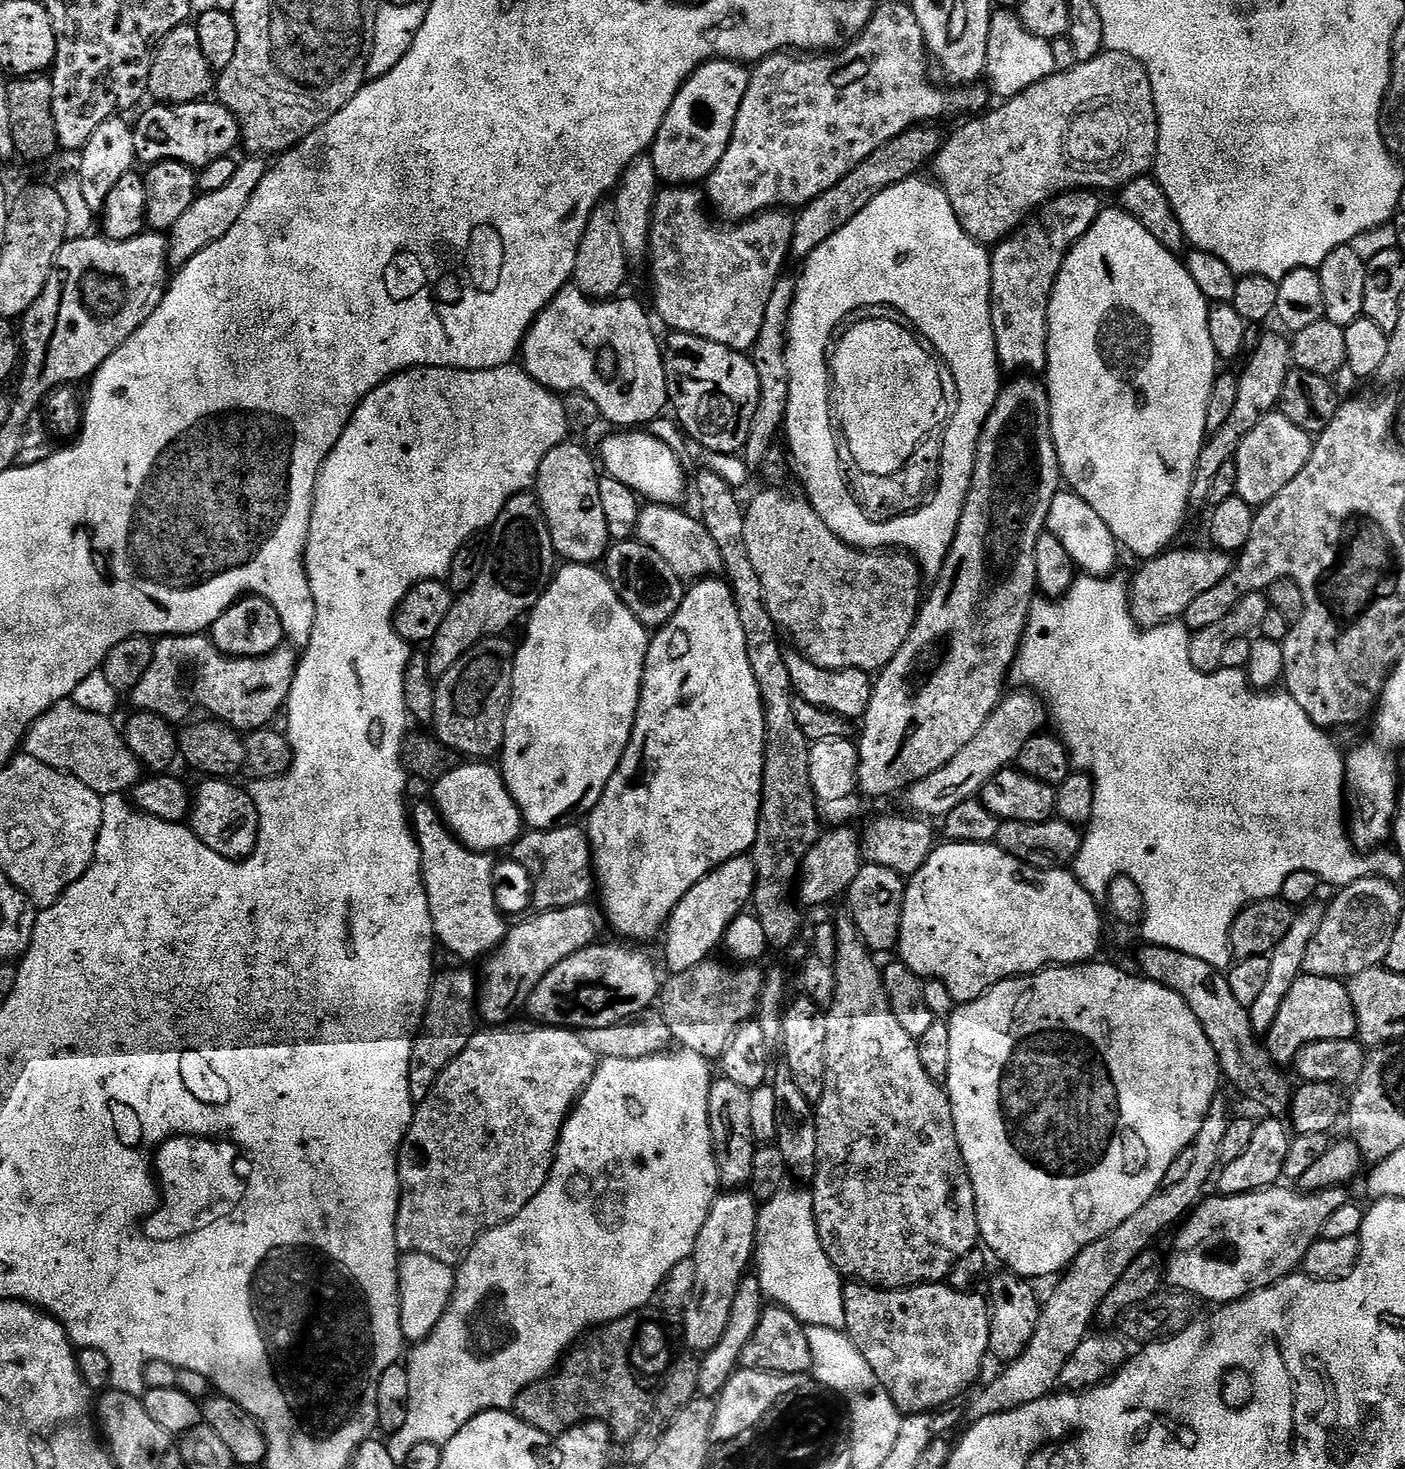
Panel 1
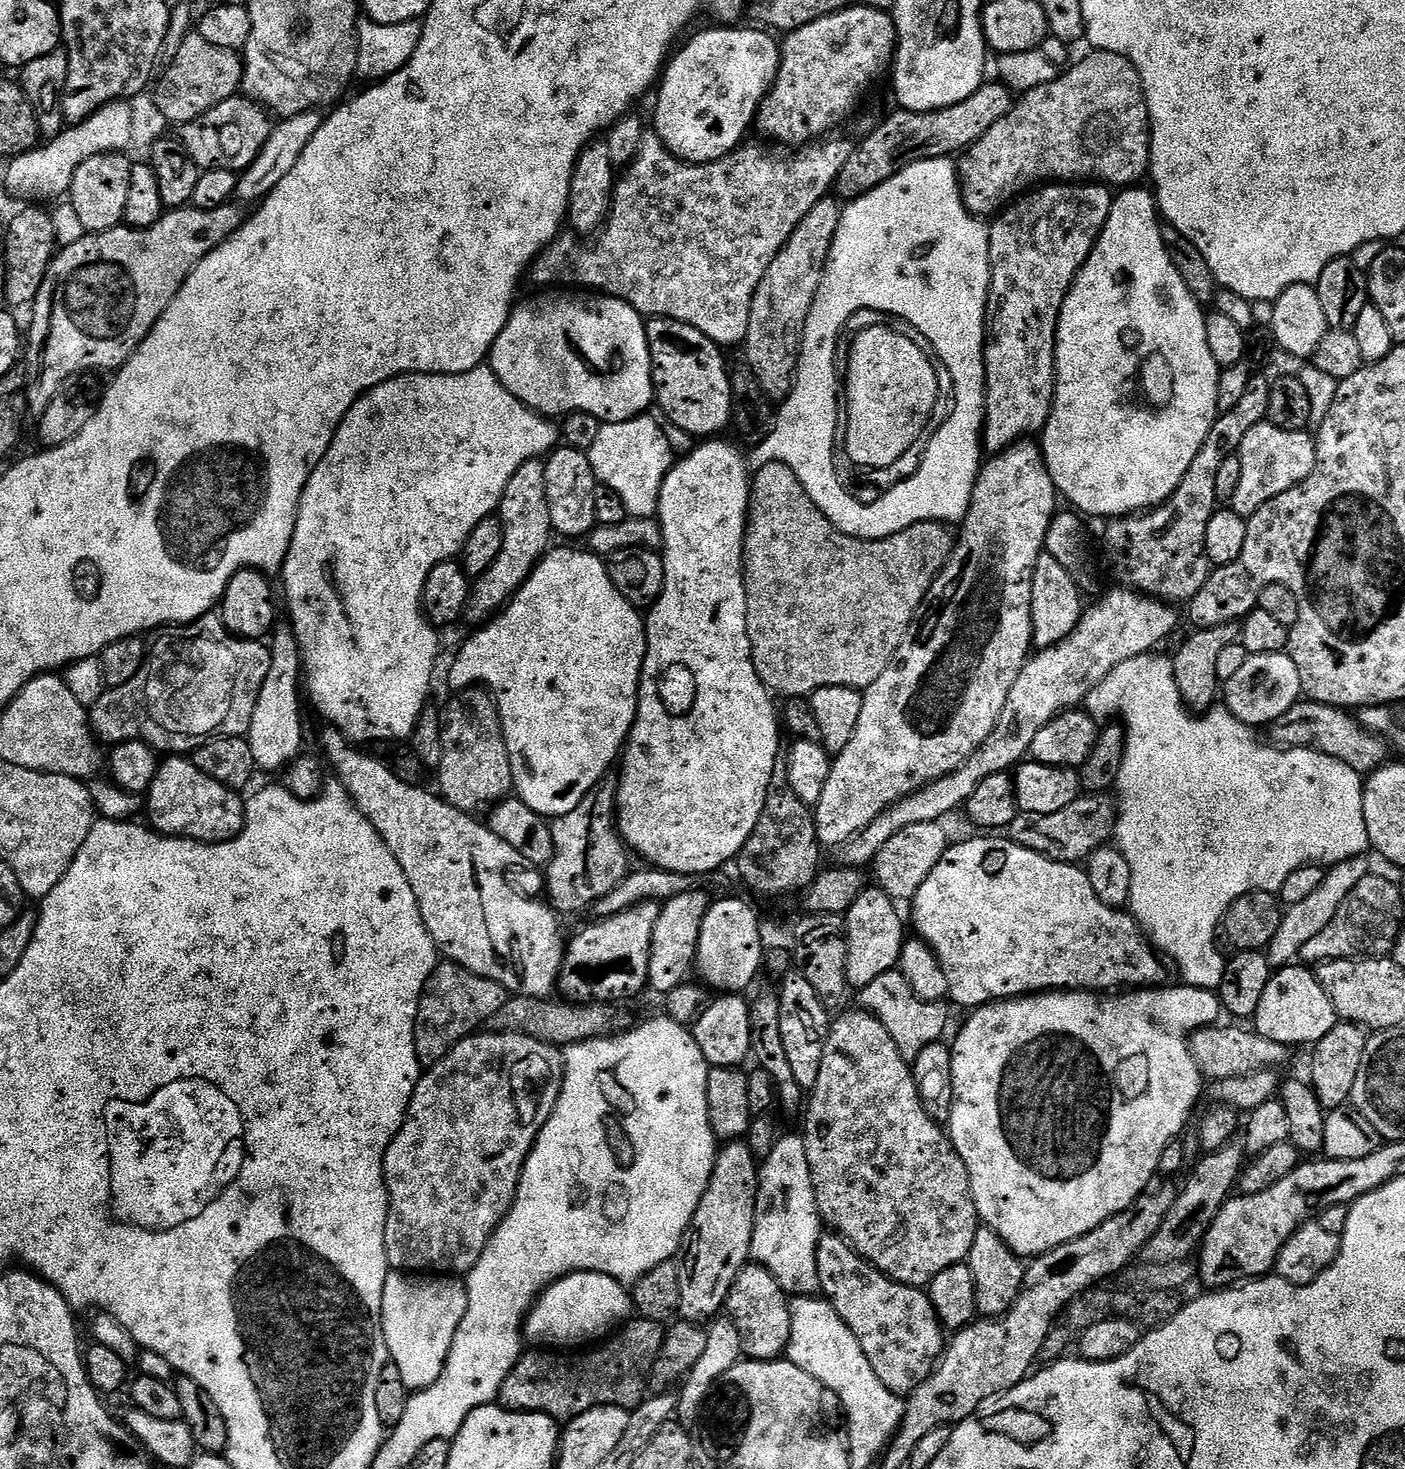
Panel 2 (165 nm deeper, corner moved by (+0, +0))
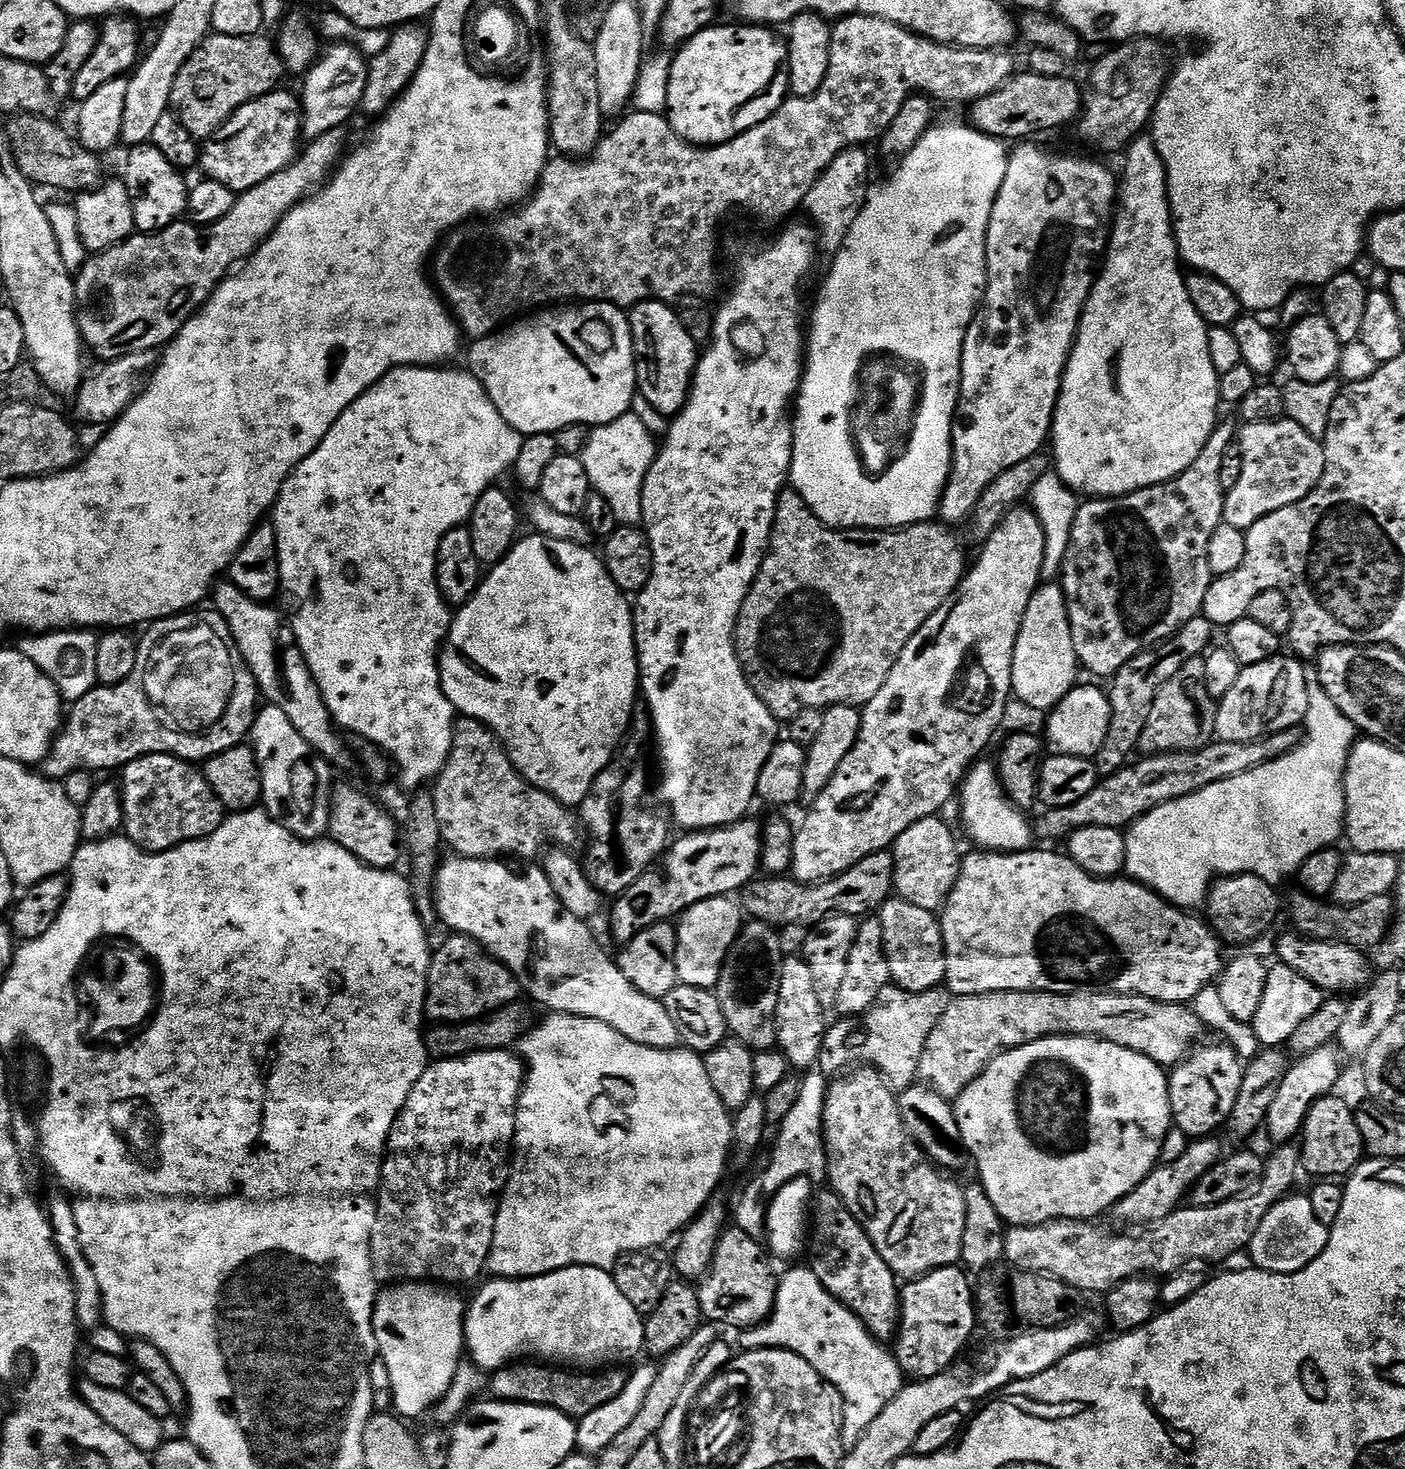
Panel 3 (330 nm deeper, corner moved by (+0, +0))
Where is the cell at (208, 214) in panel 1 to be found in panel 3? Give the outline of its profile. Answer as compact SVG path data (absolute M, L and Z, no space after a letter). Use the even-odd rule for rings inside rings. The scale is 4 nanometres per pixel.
M336 42L323 49L322 55L303 77L302 132L309 141L326 134L328 130L345 127L347 120L357 114L363 90L366 89L368 65L369 61L355 43Z

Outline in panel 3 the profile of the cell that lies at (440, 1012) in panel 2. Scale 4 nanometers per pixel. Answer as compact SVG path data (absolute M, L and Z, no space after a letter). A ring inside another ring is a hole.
M452 934L440 945L435 945L432 952L432 961L428 971L428 993L424 999L424 1011L429 1021L436 1024L465 1024L484 1016L487 1012L498 1010L507 1004L517 1003L518 985L514 974L504 963L489 956L484 947L468 936Z

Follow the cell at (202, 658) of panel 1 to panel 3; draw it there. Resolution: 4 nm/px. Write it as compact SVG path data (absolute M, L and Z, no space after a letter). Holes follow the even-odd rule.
M189 610L180 613L179 616L165 616L163 620L157 620L147 625L144 637L138 640L138 662L134 662L134 674L130 674L130 678L126 678L121 684L113 684L111 686L98 686L94 690L90 690L90 694L86 694L86 698L75 701L71 705L70 711L67 713L63 728L56 741L52 744L52 748L48 751L48 756L42 761L43 775L50 780L64 781L71 772L83 772L85 770L99 774L107 768L123 769L125 764L132 760L138 759L139 756L153 756L156 752L166 752L170 756L177 756L179 760L189 762L203 762L209 760L211 756L222 754L222 750L230 750L237 746L243 745L249 739L252 723L256 721L256 713L258 711L258 689L254 674L250 674L250 670L246 666L246 662L242 658L242 654L238 650L238 646L234 642L234 638L230 634L230 626L226 626L226 622L214 610L208 612L200 612L201 610Z

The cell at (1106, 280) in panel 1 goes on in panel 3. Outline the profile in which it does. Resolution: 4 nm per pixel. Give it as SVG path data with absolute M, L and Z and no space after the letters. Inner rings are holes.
M1141 134L1128 145L1123 153L1124 173L1119 173L1118 176L1118 203L1114 209L1114 219L1108 237L1108 246L1102 257L1102 267L1099 269L1095 284L1092 285L1092 292L1088 296L1086 306L1080 315L1080 325L1076 330L1076 340L1072 343L1072 352L1068 355L1068 365L1064 371L1064 377L1060 383L1060 396L1056 399L1056 413L1052 416L1052 430L1050 433L1050 451L1051 459L1054 461L1055 475L1060 476L1062 482L1067 488L1079 494L1084 498L1111 498L1113 496L1129 496L1131 492L1137 492L1143 488L1149 488L1155 484L1161 484L1167 480L1174 480L1178 474L1182 474L1194 462L1194 458L1198 458L1198 454L1202 454L1202 446L1206 446L1206 442L1210 438L1210 434L1216 429L1218 417L1216 411L1222 408L1222 385L1220 382L1220 373L1214 370L1214 362L1210 362L1210 342L1208 341L1209 325L1198 314L1198 310L1194 310L1194 302L1190 302L1190 294L1186 290L1185 273L1180 273L1182 269L1182 261L1180 259L1180 250L1176 247L1176 236L1172 232L1172 211L1170 210L1170 202L1168 201L1168 172L1164 168L1162 158L1156 149L1156 143L1153 142L1151 135Z

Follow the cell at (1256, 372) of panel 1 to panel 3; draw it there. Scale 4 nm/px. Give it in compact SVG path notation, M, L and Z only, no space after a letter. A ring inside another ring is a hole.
M1217 423L1216 429L1210 434L1206 446L1202 446L1202 454L1194 458L1194 462L1182 474L1178 474L1174 480L1167 480L1161 484L1155 484L1149 488L1143 488L1137 492L1131 492L1129 496L1113 496L1111 498L1088 498L1077 507L1074 526L1070 530L1070 542L1066 554L1062 558L1064 564L1060 568L1058 583L1064 590L1068 617L1070 618L1070 634L1074 638L1074 650L1079 667L1096 676L1111 678L1116 671L1130 658L1134 658L1139 652L1145 652L1148 648L1155 648L1169 640L1190 618L1201 615L1206 598L1206 590L1214 579L1210 570L1210 562L1206 559L1206 546L1210 546L1210 534L1218 530L1218 526L1224 518L1224 497L1226 489L1222 486L1222 458L1228 448L1233 447L1238 436L1237 425Z

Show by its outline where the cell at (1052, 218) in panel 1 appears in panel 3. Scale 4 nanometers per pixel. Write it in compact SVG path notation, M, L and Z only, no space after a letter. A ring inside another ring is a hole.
M1020 142L1009 151L1006 178L1002 182L1002 190L998 190L998 198L994 202L994 210L988 223L988 285L984 291L982 310L977 312L975 320L968 328L962 346L962 378L960 379L960 397L956 407L956 417L952 423L952 473L944 487L940 499L938 516L941 521L956 526L959 520L973 515L976 503L982 498L986 486L1010 470L1010 466L1018 466L1026 458L1037 455L1040 448L1049 443L1052 430L1052 416L1056 413L1056 399L1060 396L1060 383L1068 365L1068 355L1072 352L1072 343L1076 340L1076 330L1080 325L1080 315L1086 306L1092 285L1096 282L1098 265L1108 246L1108 237L1114 219L1114 209L1118 203L1118 180L1104 164L1096 160L1083 160L1080 156L1059 156L1056 152L1047 152L1039 148L1036 142Z

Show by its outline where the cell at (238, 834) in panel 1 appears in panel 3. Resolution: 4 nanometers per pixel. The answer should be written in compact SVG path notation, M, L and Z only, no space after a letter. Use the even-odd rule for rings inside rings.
M156 752L153 756L139 756L125 764L122 775L124 777L119 777L118 780L124 807L122 832L143 852L165 852L191 840L201 840L214 834L214 830L218 830L220 823L226 819L222 802L214 794L214 790L210 790L203 771L195 763L179 760L177 756L170 756L166 752Z

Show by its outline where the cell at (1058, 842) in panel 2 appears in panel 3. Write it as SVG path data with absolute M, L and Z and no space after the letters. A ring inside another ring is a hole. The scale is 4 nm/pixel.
M1295 727L1275 732L1272 736L1263 736L1261 740L1226 742L1217 739L1196 752L1166 752L1140 758L1144 760L1137 759L1131 766L1118 770L1112 776L1103 777L1100 783L1094 786L1094 790L1078 798L1074 806L1041 811L1040 821L1035 821L1034 824L1035 835L1039 839L1041 836L1044 840L1063 841L1071 836L1074 830L1086 826L1127 829L1134 821L1141 820L1150 810L1166 802L1189 796L1214 782L1246 774L1258 766L1282 758L1287 752L1293 752L1300 745L1301 739L1301 729Z

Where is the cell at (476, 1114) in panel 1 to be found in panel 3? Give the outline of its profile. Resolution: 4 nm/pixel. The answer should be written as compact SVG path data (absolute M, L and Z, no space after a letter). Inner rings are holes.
M486 1050L485 1052L468 1052L464 1056L458 1058L450 1058L449 1060L437 1060L429 1063L427 1070L422 1074L422 1078L418 1078L418 1082L414 1082L414 1090L410 1090L410 1098L406 1098L406 1106L402 1106L402 1110L398 1114L398 1118L394 1122L394 1126L390 1130L390 1138L388 1139L388 1151L384 1153L384 1165L380 1171L380 1187L376 1197L376 1225L374 1226L374 1234L372 1235L372 1267L376 1269L376 1279L380 1282L443 1282L448 1286L460 1286L456 1284L468 1284L471 1280L479 1281L481 1279L480 1271L483 1273L488 1266L488 1255L490 1254L490 1246L494 1242L494 1222L496 1215L500 1209L500 1197L504 1195L504 1187L508 1185L508 1174L510 1171L510 1157L514 1151L516 1142L516 1107L520 1101L520 1091L524 1089L524 1077L526 1075L526 1065L519 1055L512 1050Z

